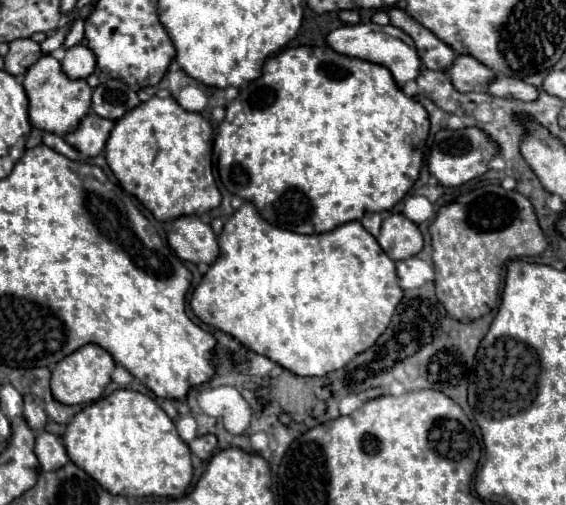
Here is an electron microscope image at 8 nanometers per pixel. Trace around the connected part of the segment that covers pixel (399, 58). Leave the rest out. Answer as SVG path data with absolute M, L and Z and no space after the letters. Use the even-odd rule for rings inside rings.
M374 22L368 24L346 24L340 26L336 30L332 30L328 34L328 44L338 52L338 54L348 54L352 58L364 58L368 62L376 62L384 68L388 68L394 76L394 82L402 88L406 82L416 80L422 72L422 62L416 50L414 40L400 28L388 24L388 26L380 26Z

